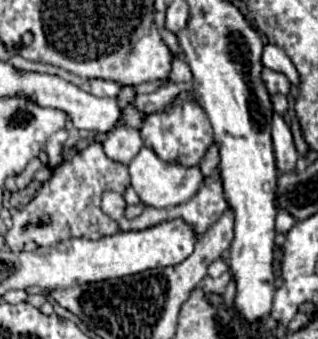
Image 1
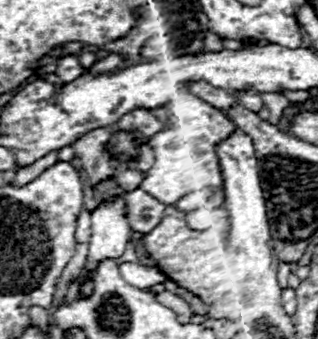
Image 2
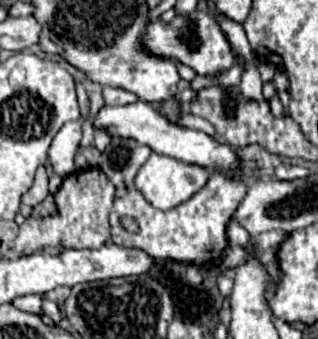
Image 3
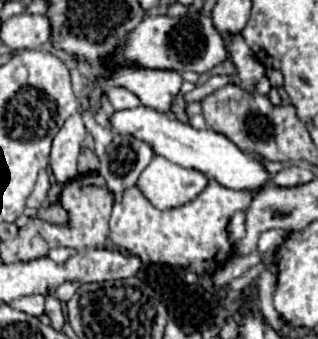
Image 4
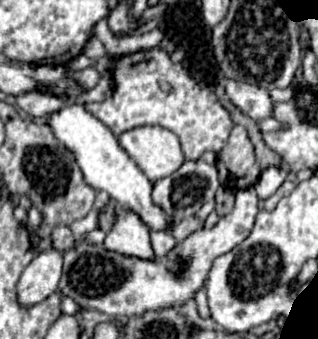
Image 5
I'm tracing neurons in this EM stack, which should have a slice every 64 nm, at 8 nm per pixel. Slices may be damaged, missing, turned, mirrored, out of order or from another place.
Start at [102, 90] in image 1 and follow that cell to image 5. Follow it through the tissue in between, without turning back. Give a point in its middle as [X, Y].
[161, 243]

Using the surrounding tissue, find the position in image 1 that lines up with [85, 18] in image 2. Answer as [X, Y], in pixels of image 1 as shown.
[317, 98]

